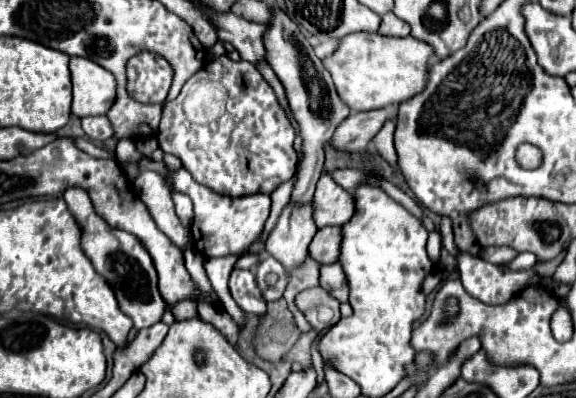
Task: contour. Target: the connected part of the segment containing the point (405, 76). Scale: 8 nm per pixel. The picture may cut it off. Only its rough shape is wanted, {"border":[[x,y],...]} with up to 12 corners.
{"border":[[354,32],[322,60],[354,112],[426,84],[432,48]]}

